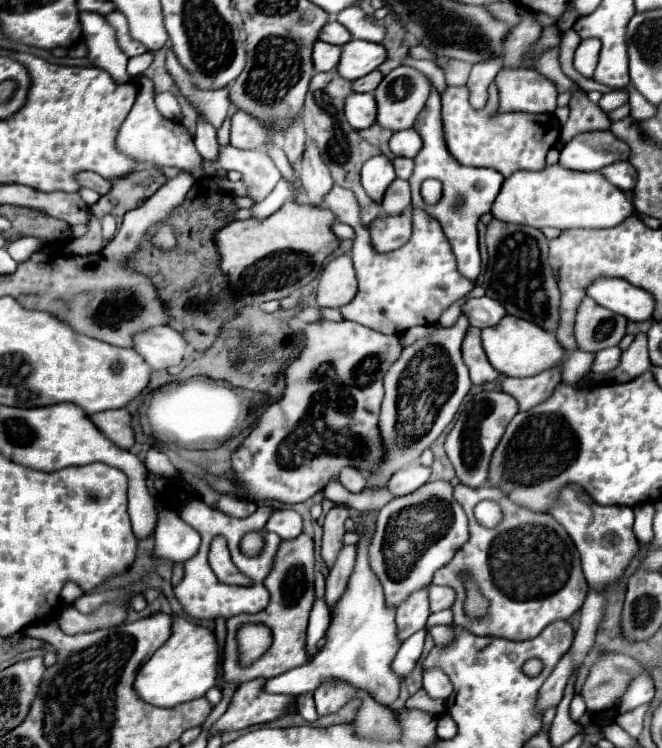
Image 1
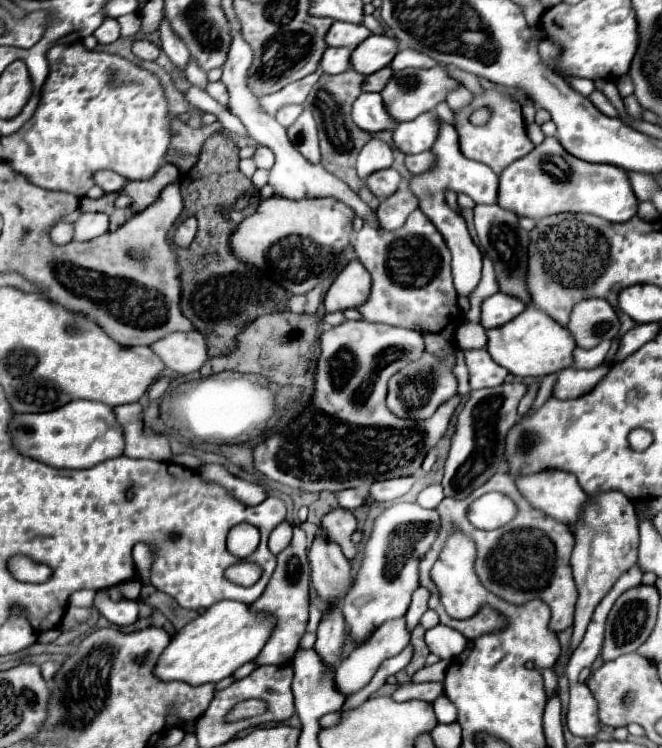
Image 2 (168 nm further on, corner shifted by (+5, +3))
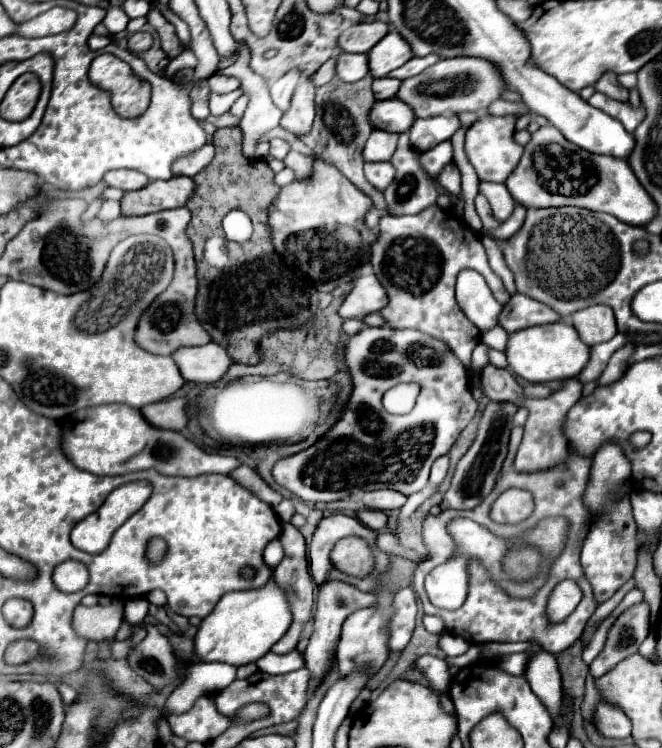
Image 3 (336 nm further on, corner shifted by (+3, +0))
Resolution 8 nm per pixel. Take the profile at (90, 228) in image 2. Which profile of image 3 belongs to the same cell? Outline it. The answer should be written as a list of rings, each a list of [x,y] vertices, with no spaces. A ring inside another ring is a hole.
[[[106,200],[98,212],[98,218],[102,222],[108,222],[108,220],[114,220],[118,218],[122,212],[120,212],[120,200]]]

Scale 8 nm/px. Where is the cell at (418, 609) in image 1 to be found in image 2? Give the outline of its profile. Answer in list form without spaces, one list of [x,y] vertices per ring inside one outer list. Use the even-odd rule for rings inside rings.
[[[406,617],[394,619],[394,623],[382,623],[382,627],[378,627],[378,631],[374,631],[374,635],[362,647],[354,649],[350,653],[350,657],[346,657],[336,667],[336,685],[338,685],[338,689],[344,695],[352,695],[352,693],[360,691],[364,685],[370,683],[370,679],[376,673],[376,669],[380,667],[380,663],[388,657],[398,655],[408,643],[410,643],[410,631],[406,631]]]

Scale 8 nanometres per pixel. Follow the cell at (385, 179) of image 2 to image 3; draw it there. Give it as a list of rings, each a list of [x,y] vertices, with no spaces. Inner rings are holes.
[[[366,162],[364,174],[372,186],[376,186],[378,190],[384,190],[392,182],[396,170],[390,162]]]

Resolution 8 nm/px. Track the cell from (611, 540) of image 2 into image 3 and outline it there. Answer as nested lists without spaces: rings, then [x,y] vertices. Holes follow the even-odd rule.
[[[608,440],[600,446],[600,452],[594,456],[590,484],[584,496],[584,502],[590,512],[594,512],[594,526],[590,526],[590,532],[582,546],[582,568],[586,578],[592,584],[596,602],[606,602],[614,596],[616,590],[620,590],[630,578],[636,568],[636,522],[632,518],[630,510],[630,498],[624,496],[620,500],[612,498],[612,492],[632,474],[630,462],[624,456],[620,444],[616,440]]]

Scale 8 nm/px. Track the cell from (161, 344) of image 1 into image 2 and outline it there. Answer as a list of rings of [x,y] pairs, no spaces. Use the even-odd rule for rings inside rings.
[[[198,331],[170,333],[154,341],[150,349],[162,359],[168,369],[180,375],[198,371],[198,367],[202,367],[202,363],[208,359],[204,335]]]

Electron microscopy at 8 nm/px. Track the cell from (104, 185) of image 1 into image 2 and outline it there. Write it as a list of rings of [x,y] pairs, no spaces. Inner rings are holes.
[[[96,171],[96,173],[94,173],[94,183],[96,183],[102,191],[112,193],[112,191],[120,191],[120,189],[124,187],[126,179],[120,177],[120,175],[116,175],[114,171]]]

